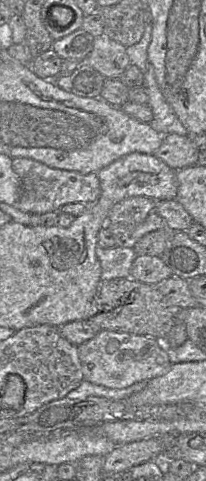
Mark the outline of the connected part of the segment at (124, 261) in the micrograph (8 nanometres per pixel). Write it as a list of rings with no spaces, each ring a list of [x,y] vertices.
[[[99,245],[96,248],[96,255],[101,264],[102,281],[130,278],[132,263],[138,256],[133,247],[101,248]]]

